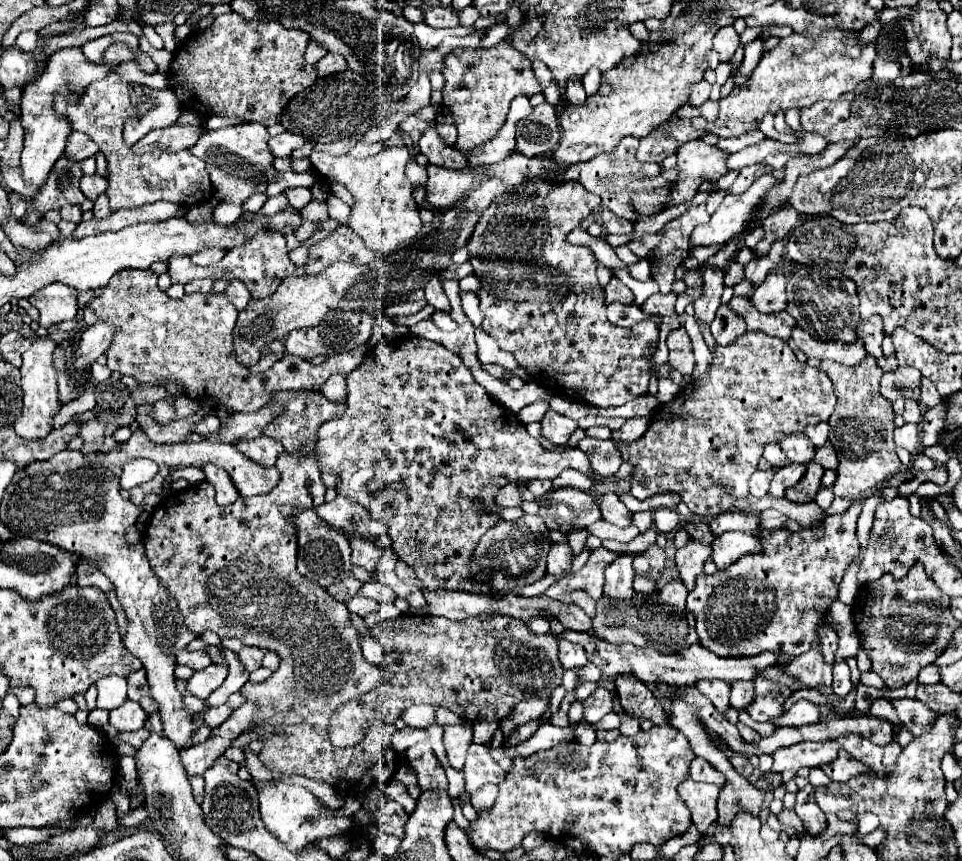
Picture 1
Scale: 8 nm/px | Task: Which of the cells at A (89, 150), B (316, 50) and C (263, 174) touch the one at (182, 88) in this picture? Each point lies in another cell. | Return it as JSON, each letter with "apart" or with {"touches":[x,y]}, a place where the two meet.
{"A":"apart","B":{"touches":[304,55]},"C":{"touches":[257,122]}}

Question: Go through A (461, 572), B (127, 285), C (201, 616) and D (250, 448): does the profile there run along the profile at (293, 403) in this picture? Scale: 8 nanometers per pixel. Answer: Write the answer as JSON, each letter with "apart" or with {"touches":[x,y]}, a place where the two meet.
{"A":{"touches":[329,420]},"B":{"touches":[292,389]},"C":{"touches":[295,454]},"D":{"touches":[274,440]}}

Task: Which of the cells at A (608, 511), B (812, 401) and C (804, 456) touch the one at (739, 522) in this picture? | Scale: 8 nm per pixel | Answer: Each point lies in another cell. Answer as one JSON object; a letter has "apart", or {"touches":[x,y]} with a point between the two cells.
{"A":"apart","B":{"touches":[717,516]},"C":"apart"}

